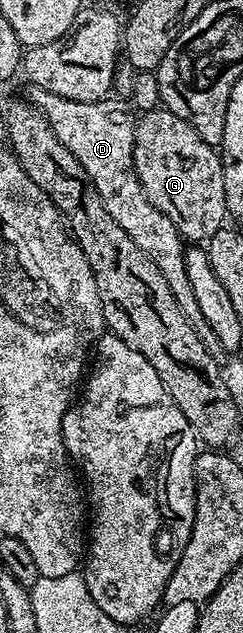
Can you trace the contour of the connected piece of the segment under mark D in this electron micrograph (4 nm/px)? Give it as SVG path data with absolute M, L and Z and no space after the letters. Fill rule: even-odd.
M31 86L28 94L29 102L38 107L48 117L56 137L68 145L68 153L84 165L84 173L96 185L96 193L100 193L100 201L104 201L108 213L112 213L112 218L116 220L116 225L156 261L156 266L160 268L160 273L164 273L164 281L168 281L168 289L172 289L172 297L176 297L176 305L188 317L192 329L204 341L204 349L212 353L215 357L223 354L220 341L216 341L216 333L208 329L208 321L204 321L200 314L196 296L192 294L192 285L188 281L188 269L184 265L187 244L182 238L182 234L148 201L140 181L136 177L134 168L134 142L136 141L136 115L129 102L107 97L95 103L85 103L84 101L68 101L68 97L60 97L48 93L44 89Z

